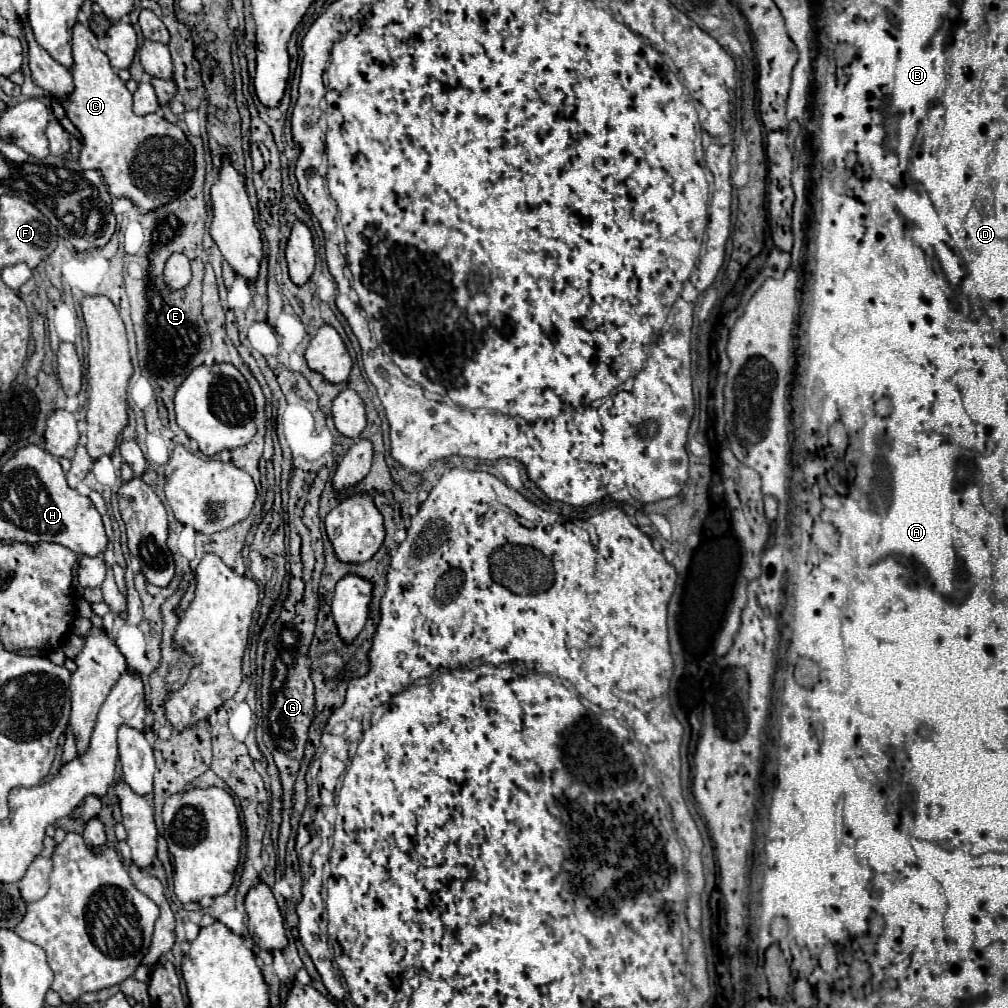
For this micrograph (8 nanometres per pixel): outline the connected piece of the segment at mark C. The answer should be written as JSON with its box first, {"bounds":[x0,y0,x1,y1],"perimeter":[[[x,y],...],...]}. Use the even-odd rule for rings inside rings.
{"bounds":[64,24,194,212],"perimeter":[[[82,24],[74,26],[72,54],[76,88],[64,108],[82,134],[78,164],[84,170],[100,170],[110,194],[132,200],[140,212],[152,212],[152,208],[160,208],[160,204],[168,204],[168,200],[186,192],[194,176],[194,146],[182,128],[162,116],[136,116],[132,112],[132,94],[100,50],[94,32]],[[154,136],[158,140],[148,140]]]}

